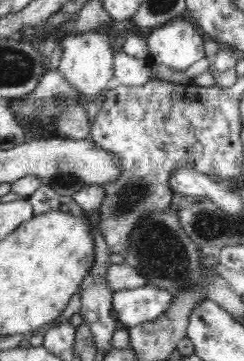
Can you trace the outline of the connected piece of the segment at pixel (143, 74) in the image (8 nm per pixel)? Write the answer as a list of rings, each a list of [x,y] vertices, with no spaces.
[[[114,53],[113,82],[123,86],[141,86],[152,79],[151,61],[138,59],[126,53]]]

